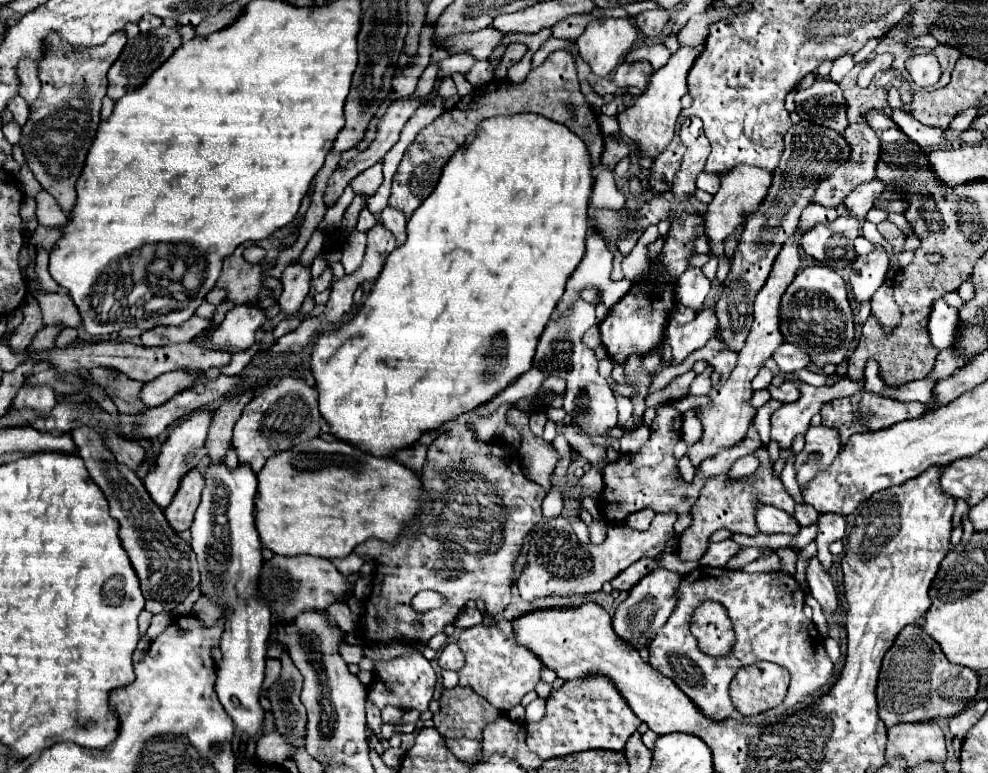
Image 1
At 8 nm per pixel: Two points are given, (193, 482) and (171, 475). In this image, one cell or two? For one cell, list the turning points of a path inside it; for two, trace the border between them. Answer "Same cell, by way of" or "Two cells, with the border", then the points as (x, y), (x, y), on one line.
Two cells, with the border (164, 509), (171, 505), (173, 498), (180, 490), (183, 476), (195, 468), (201, 468)

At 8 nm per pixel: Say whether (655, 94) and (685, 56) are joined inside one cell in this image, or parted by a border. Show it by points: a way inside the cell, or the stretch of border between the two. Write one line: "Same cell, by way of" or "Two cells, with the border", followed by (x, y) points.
Same cell, by way of (667, 76)

